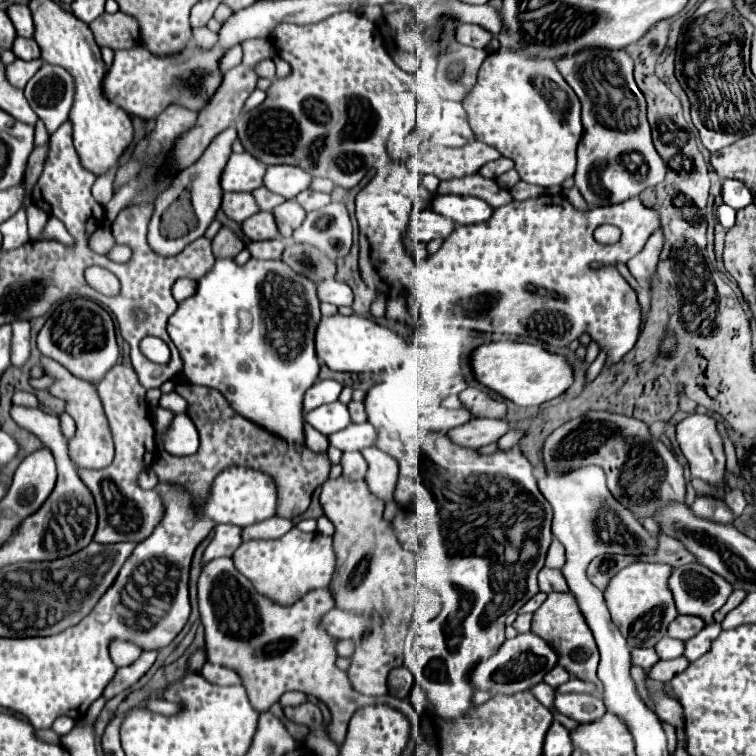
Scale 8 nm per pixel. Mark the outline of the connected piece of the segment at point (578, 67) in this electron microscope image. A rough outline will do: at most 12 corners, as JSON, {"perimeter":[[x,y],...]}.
{"perimeter":[[625,50],[555,62],[583,104],[575,186],[591,208],[667,166]]}

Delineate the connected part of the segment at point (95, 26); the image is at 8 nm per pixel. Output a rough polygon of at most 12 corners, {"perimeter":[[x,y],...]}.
{"perimeter":[[123,12],[103,14],[89,28],[111,50],[139,44],[139,26]]}

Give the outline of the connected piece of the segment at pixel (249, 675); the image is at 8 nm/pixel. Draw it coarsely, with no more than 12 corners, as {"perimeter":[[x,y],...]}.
{"perimeter":[[203,566],[207,660],[241,676],[255,710],[299,690],[327,704],[343,744],[363,696],[323,628],[329,588],[281,606],[237,572]]}

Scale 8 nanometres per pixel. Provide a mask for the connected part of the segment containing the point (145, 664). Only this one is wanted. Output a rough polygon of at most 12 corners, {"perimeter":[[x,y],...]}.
{"perimeter":[[145,650],[119,668],[103,696],[123,692],[153,666],[157,650]]}

